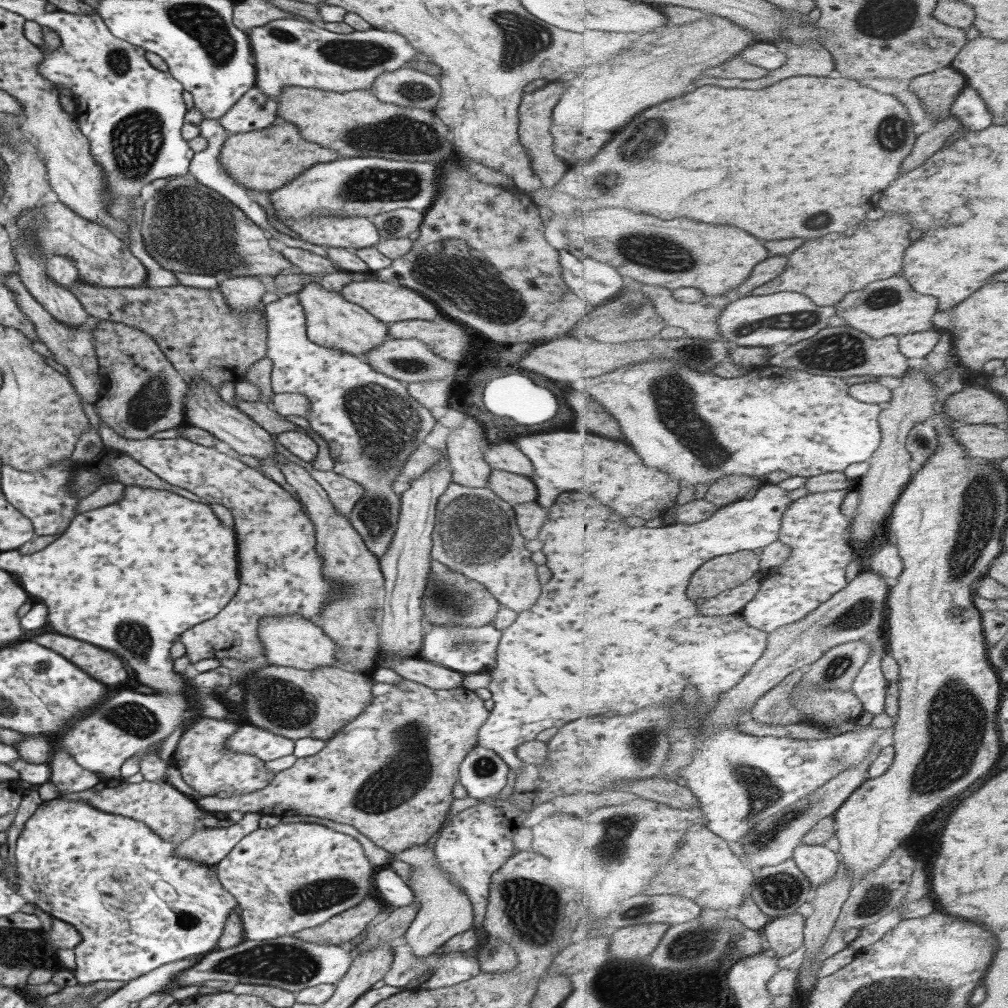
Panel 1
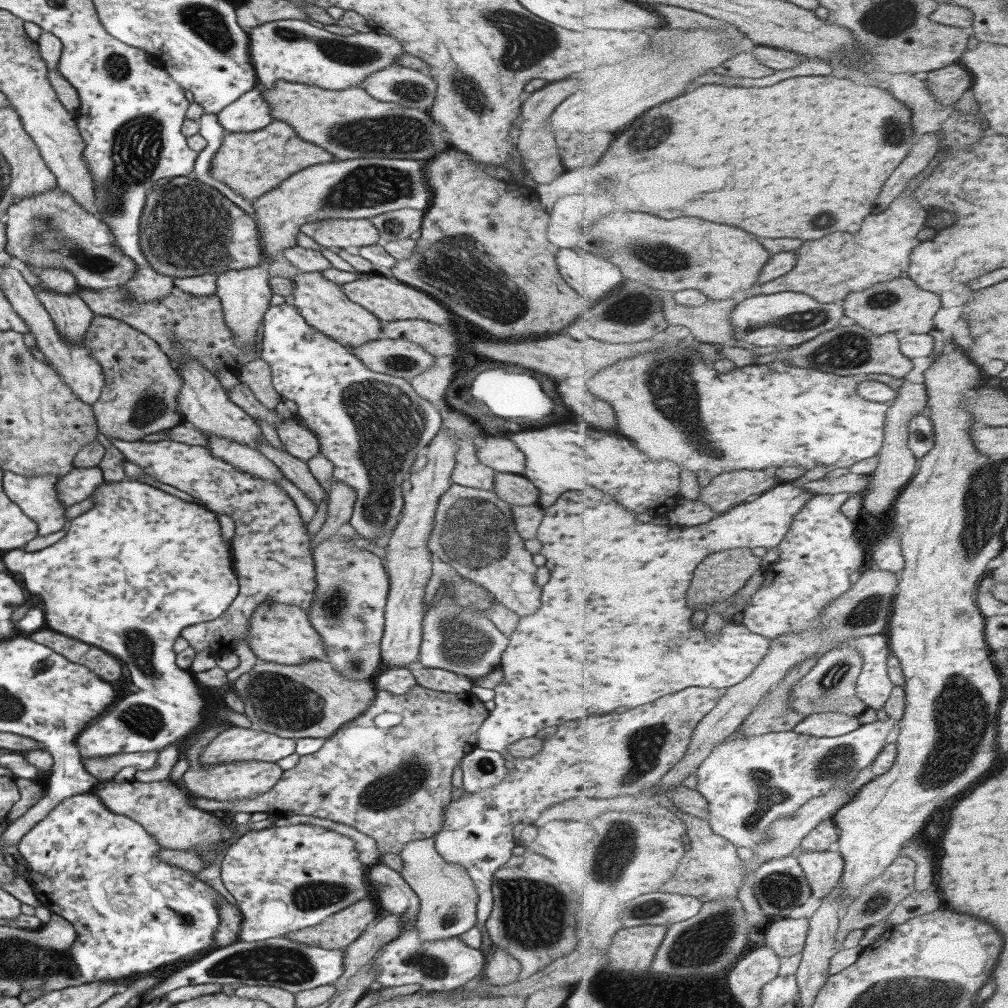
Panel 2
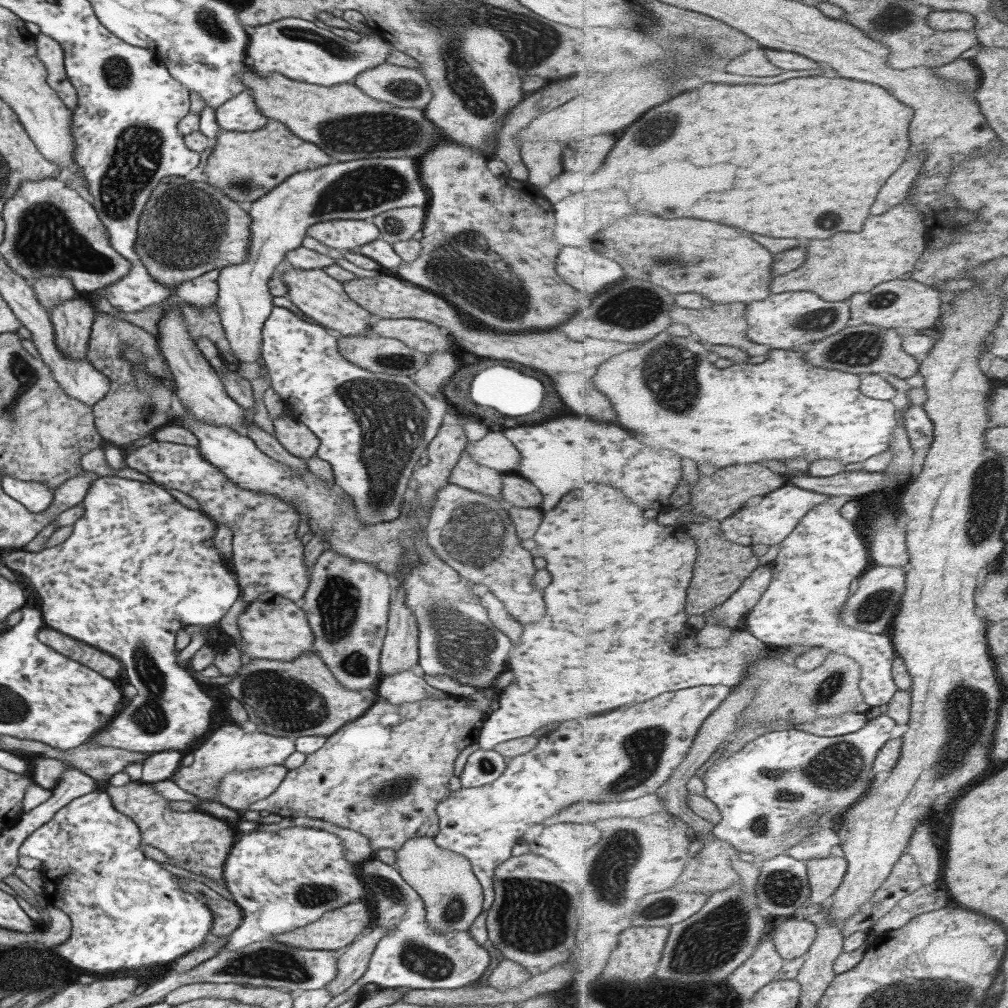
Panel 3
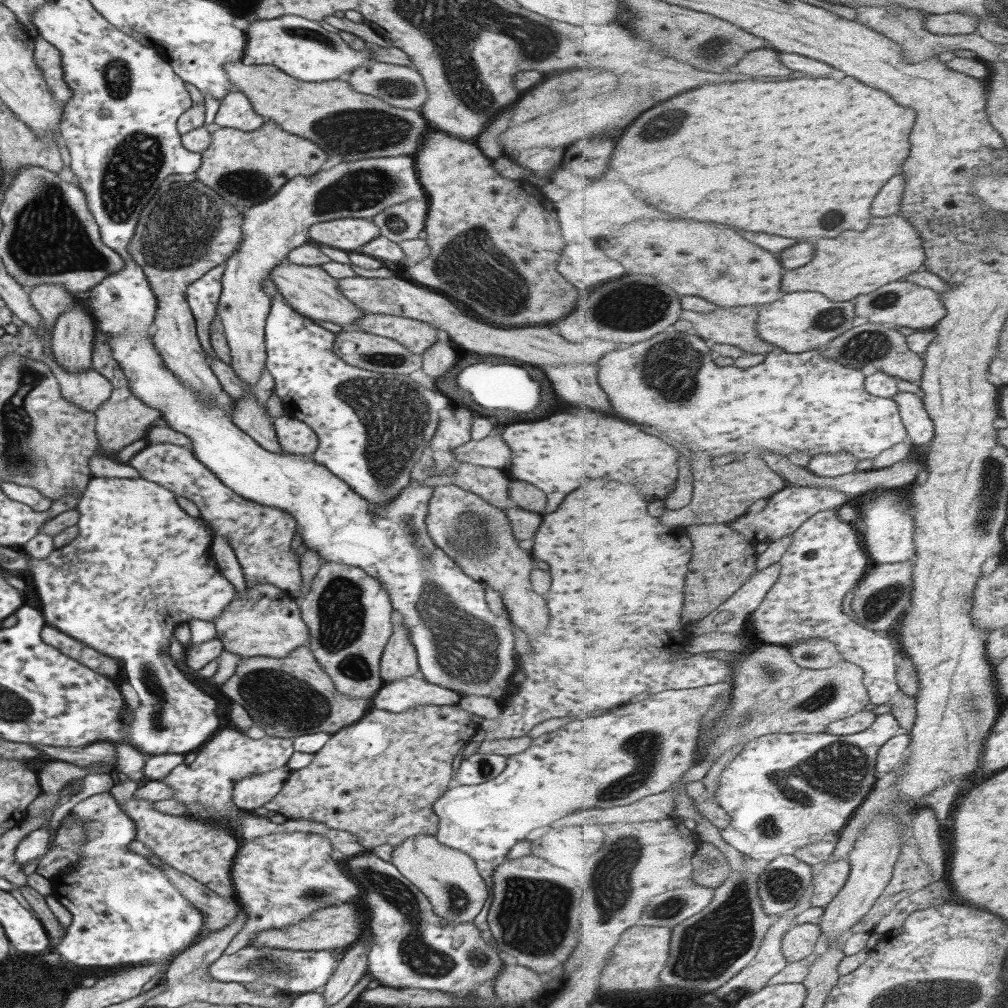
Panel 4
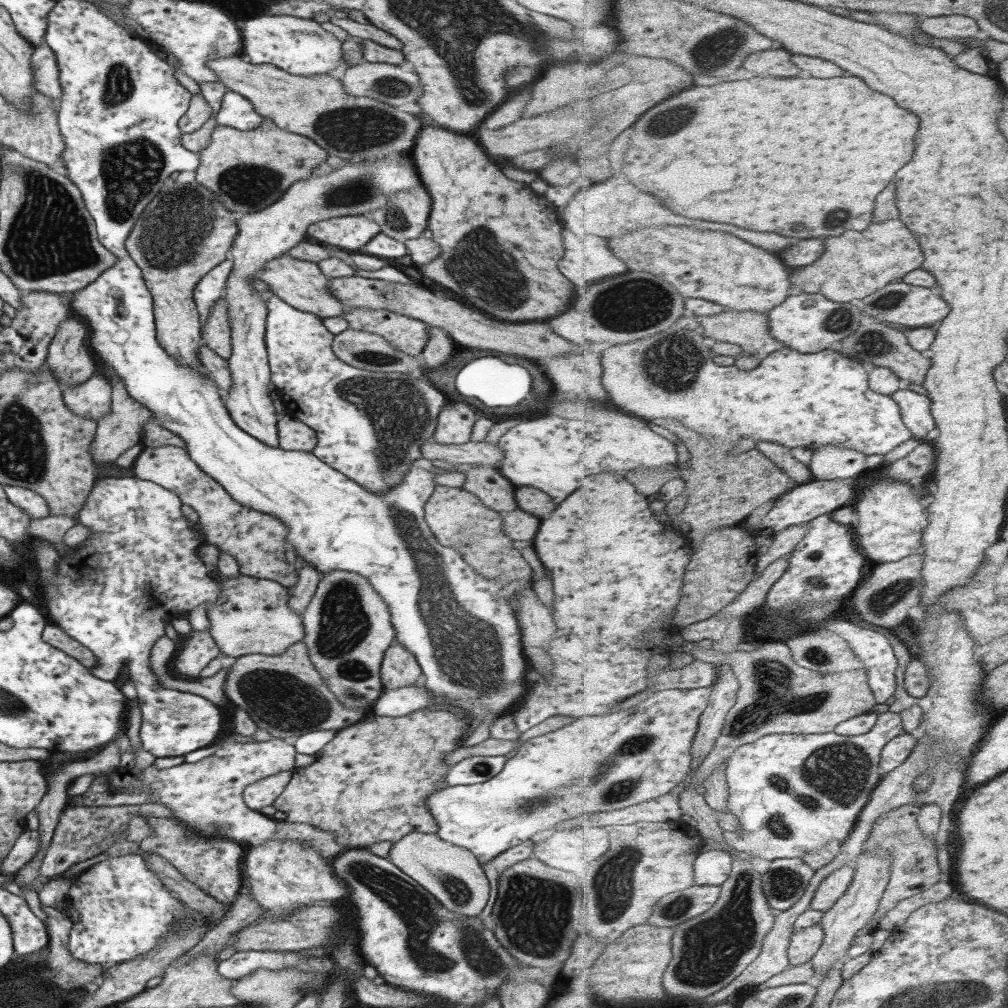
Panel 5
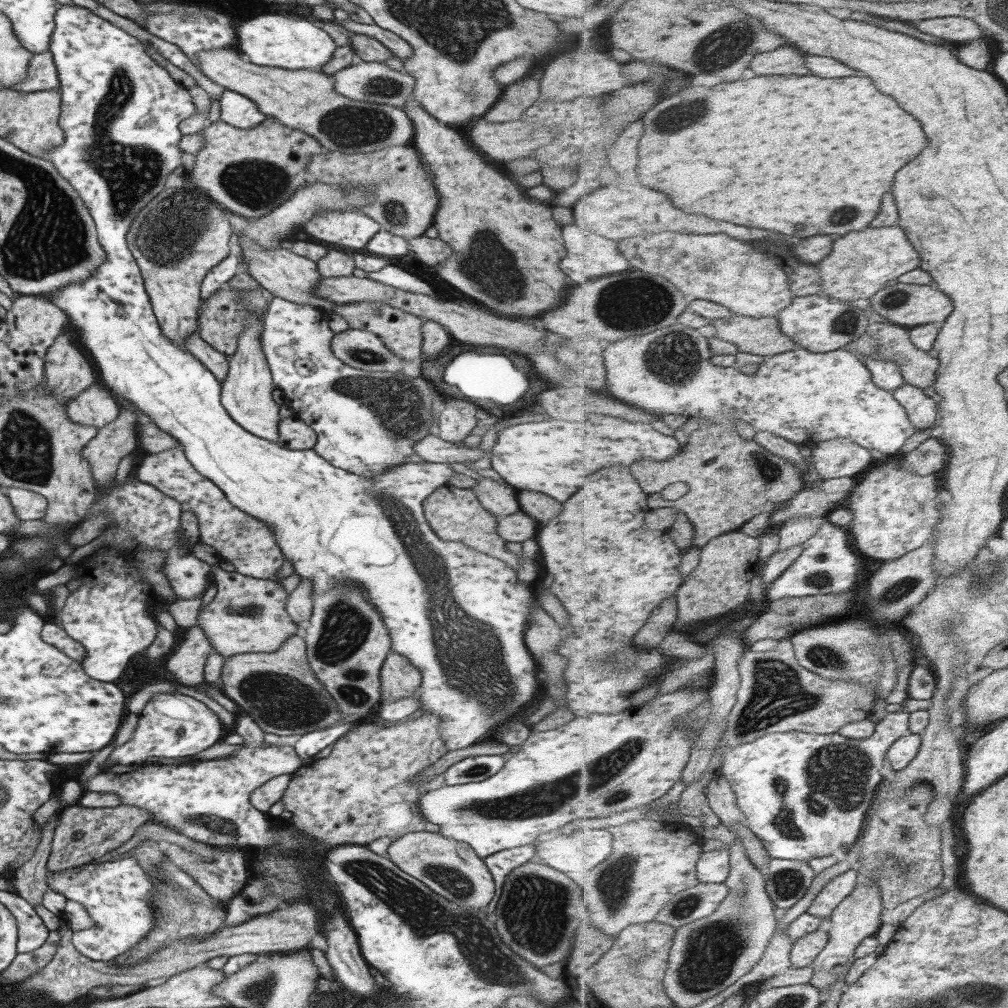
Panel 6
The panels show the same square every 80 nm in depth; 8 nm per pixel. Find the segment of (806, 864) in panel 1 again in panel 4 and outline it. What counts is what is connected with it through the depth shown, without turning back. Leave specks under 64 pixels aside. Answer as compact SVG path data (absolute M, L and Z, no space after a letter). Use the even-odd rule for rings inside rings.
M829 860L815 866L813 891L808 897L813 907L827 907L844 889L851 875L849 860Z

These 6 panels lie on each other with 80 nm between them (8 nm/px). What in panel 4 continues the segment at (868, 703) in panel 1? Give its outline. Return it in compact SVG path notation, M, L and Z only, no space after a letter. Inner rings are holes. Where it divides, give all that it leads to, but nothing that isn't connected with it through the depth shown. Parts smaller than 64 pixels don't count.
M838 509L822 510L809 517L793 534L793 544L780 560L782 564L779 580L767 593L763 604L752 614L750 621L755 628L755 636L763 644L790 646L793 643L829 639L836 644L838 651L847 661L859 665L865 671L864 683L868 688L871 702L875 705L890 704L901 692L897 678L899 665L895 660L895 648L892 639L885 633L867 629L844 614L843 600L868 573L871 566L871 554L864 544L864 534L861 524L845 522L839 515Z

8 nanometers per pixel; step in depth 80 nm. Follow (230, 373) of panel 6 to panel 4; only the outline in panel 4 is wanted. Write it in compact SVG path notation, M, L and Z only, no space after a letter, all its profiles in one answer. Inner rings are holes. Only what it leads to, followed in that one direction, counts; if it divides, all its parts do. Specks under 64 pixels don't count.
M412 156L365 158L353 162L341 161L327 170L319 169L311 176L291 178L274 196L242 212L243 240L225 262L216 316L220 318L230 350L229 365L248 388L242 398L231 400L230 419L265 450L283 453L272 427L272 418L266 413L266 406L260 404L250 390L259 380L266 359L264 324L271 300L264 293L262 283L268 279L269 271L284 262L293 248L305 244L307 230L316 222L338 218L371 219L374 214L391 205L423 198L424 190L418 181Z

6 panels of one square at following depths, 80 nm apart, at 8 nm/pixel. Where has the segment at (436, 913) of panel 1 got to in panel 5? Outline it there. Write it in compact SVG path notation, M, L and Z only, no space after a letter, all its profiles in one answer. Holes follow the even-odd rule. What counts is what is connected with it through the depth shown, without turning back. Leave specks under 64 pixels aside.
M409 833L396 840L388 852L388 862L420 884L432 894L443 906L452 913L465 916L478 915L489 898L489 885L482 866L469 850L441 840L436 833Z

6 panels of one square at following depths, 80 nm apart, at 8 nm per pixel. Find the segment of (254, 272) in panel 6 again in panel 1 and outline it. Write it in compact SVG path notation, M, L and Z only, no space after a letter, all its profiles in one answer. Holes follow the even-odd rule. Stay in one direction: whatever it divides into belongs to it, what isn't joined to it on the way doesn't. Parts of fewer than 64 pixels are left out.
M308 282L295 295L303 309L307 338L319 346L339 349L362 358L388 338L385 323L373 318L363 308L346 302L338 292L325 290L316 282Z

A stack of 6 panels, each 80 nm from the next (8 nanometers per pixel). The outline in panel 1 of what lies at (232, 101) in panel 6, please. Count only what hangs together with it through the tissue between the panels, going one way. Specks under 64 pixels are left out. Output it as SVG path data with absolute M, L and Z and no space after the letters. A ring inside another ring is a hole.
M253 86L242 94L217 121L229 134L250 133L273 124L277 120L277 107L273 98L264 95Z

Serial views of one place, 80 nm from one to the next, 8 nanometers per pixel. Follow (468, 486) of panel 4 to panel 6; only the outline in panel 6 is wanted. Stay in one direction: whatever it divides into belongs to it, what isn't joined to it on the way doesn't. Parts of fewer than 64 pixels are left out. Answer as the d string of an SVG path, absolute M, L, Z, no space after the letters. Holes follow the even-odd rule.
M483 477L470 489L484 509L497 519L500 516L507 516L519 510L520 506L516 501L516 490L506 483L497 483L489 478Z

